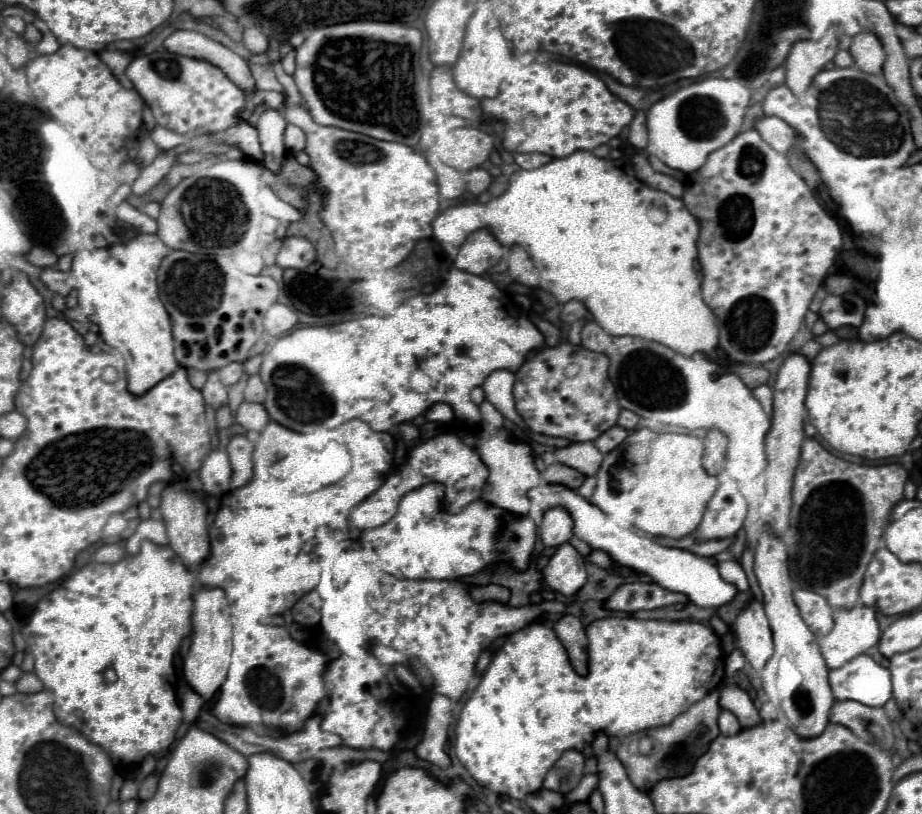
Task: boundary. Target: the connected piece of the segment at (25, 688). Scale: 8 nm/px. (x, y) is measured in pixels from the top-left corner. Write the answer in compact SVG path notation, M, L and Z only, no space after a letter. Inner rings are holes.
M31 671L29 673L21 673L21 677L15 681L15 687L17 687L19 693L37 693L37 691L43 689L41 681Z

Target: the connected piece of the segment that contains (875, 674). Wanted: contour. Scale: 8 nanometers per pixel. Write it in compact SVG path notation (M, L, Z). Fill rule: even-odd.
M859 655L839 669L829 671L829 685L835 699L853 699L869 707L881 707L891 697L889 669L867 655Z

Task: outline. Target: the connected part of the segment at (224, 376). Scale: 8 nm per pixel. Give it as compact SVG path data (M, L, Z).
M229 363L219 369L219 377L223 385L235 385L243 375L243 363Z

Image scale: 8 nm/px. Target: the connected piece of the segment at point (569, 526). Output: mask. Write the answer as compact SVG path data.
M561 505L547 509L539 533L545 547L557 547L569 541L573 537L573 519L569 517L569 511Z

